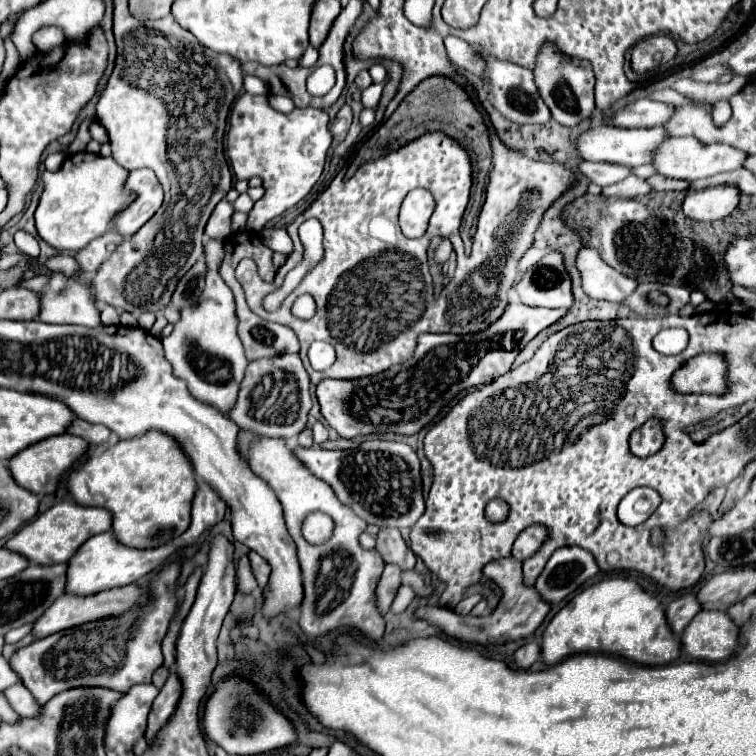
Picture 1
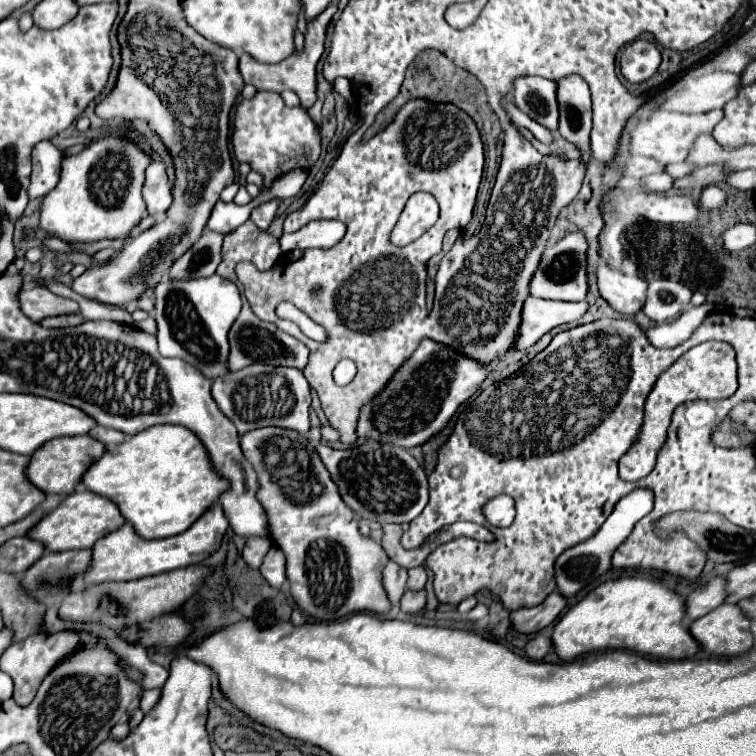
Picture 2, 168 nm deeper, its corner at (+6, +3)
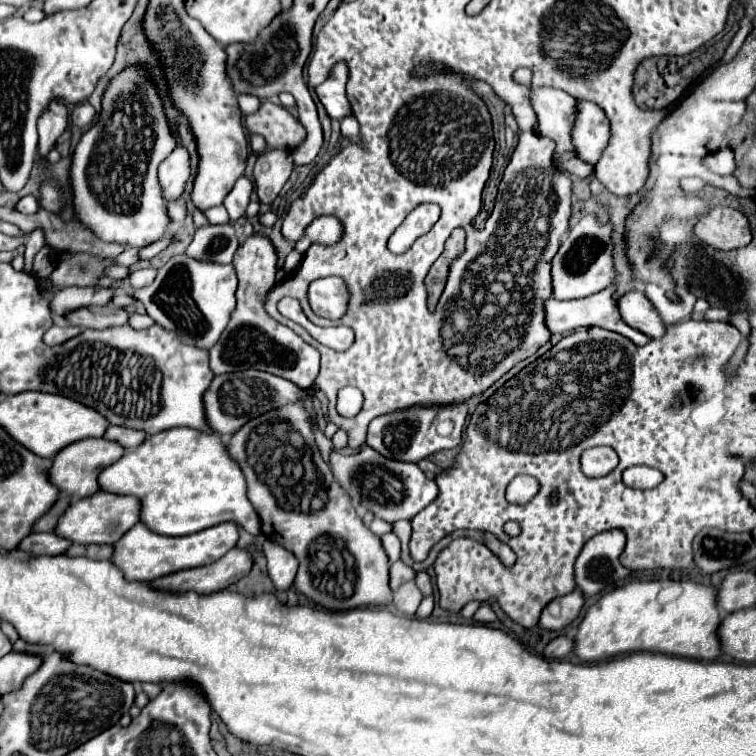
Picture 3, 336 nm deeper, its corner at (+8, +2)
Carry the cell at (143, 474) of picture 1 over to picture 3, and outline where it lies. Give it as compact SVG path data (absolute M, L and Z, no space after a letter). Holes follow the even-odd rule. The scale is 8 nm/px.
M168 428L154 436L146 436L136 450L124 452L124 456L118 462L106 466L100 472L98 486L100 490L112 494L136 496L140 500L140 522L146 524L156 534L184 536L228 520L240 524L250 534L260 532L258 514L254 512L254 506L246 498L246 480L242 476L242 470L238 468L238 464L234 464L234 460L230 460L224 442L216 432L208 434L192 428Z

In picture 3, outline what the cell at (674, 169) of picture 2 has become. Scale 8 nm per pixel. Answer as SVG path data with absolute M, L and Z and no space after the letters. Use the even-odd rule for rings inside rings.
M723 149L704 158L704 163L708 170L719 175L732 175L736 169L734 152L732 150Z

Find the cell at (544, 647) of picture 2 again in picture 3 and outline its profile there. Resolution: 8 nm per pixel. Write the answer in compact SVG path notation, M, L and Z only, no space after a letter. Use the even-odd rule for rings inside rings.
M556 636L556 638L552 638L546 644L546 648L544 648L542 654L546 658L564 658L570 652L572 652L572 638L568 638L568 636Z

